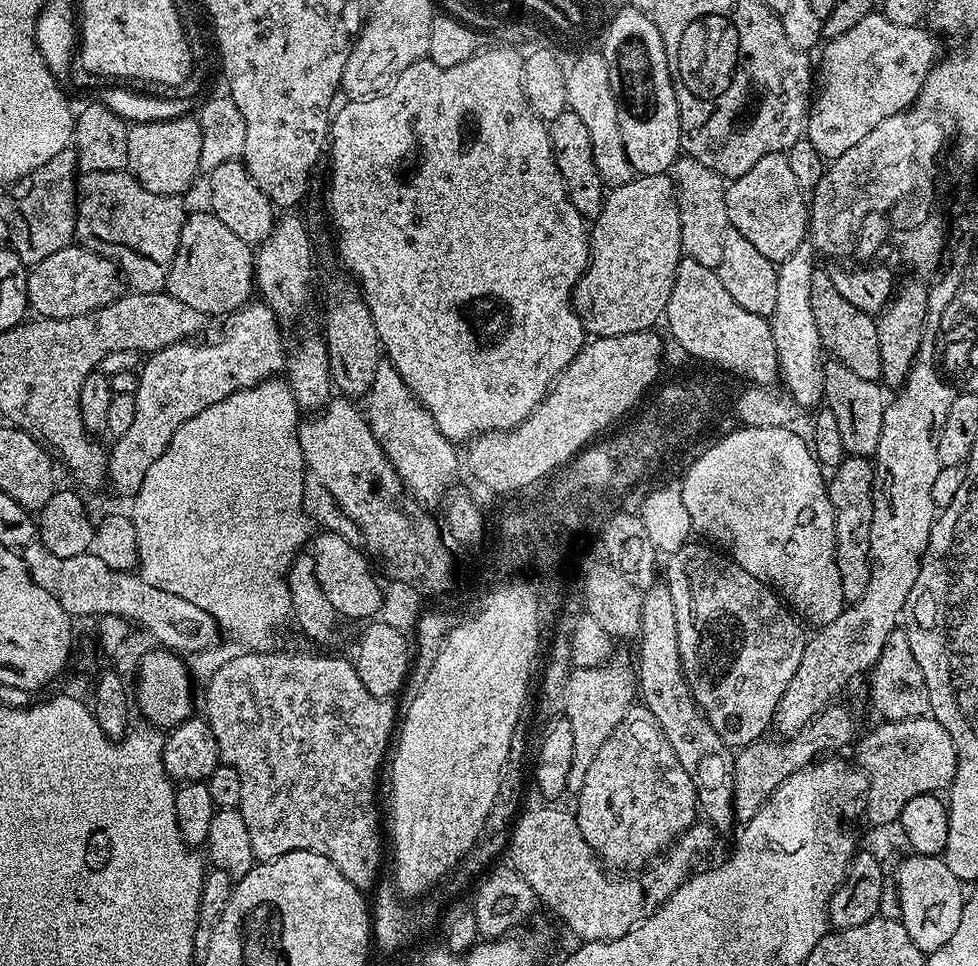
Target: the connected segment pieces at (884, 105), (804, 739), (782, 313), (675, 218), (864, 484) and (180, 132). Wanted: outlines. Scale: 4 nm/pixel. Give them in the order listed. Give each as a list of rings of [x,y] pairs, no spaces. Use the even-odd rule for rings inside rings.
[[[873,12],[858,24],[836,38],[829,39],[821,49],[822,60],[818,62],[816,94],[809,107],[806,121],[806,138],[826,160],[841,157],[851,146],[856,146],[880,121],[898,112],[907,111],[910,104],[919,99],[921,86],[925,84],[930,70],[940,58],[937,37],[922,26],[897,26],[881,12]]]
[[[829,706],[791,738],[761,738],[735,753],[733,762],[733,810],[735,819],[746,822],[758,814],[764,801],[790,774],[823,757],[831,748],[840,748],[852,736],[852,716],[844,708]]]
[[[805,238],[786,258],[778,265],[778,303],[770,317],[774,346],[778,350],[779,379],[784,380],[783,391],[796,403],[797,409],[812,408],[816,410],[824,404],[824,387],[826,374],[824,365],[826,353],[820,342],[818,322],[814,322],[812,310],[812,279],[818,271],[818,253],[811,239]]]
[[[654,174],[653,176],[637,175],[630,182],[622,186],[611,189],[605,195],[604,205],[596,220],[590,224],[590,263],[584,269],[575,289],[574,307],[579,320],[584,323],[584,331],[589,337],[598,336],[621,336],[622,334],[634,334],[635,332],[647,332],[657,327],[656,323],[661,323],[666,306],[670,302],[670,290],[674,290],[674,278],[682,259],[680,243],[682,242],[682,230],[680,229],[680,211],[676,201],[676,186],[668,174]]]
[[[845,455],[839,466],[831,469],[827,477],[828,497],[834,506],[834,538],[836,539],[836,561],[838,574],[842,578],[842,594],[845,601],[851,602],[866,594],[866,586],[870,583],[870,522],[874,518],[874,502],[872,501],[872,469],[873,461],[866,456]]]
[[[185,114],[175,116],[173,120],[155,120],[145,124],[133,123],[128,129],[128,141],[126,142],[126,154],[128,155],[127,167],[138,183],[146,186],[154,194],[166,194],[167,196],[185,195],[184,191],[196,180],[196,175],[201,175],[200,159],[202,158],[202,130],[199,119]]]

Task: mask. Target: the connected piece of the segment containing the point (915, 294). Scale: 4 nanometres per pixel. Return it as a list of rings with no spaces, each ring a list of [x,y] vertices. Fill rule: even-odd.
[[[919,279],[904,280],[895,285],[892,298],[884,311],[875,317],[878,330],[878,354],[882,354],[882,370],[880,380],[889,389],[899,389],[905,378],[910,374],[912,363],[920,349],[920,344],[926,339],[928,322],[928,288]]]

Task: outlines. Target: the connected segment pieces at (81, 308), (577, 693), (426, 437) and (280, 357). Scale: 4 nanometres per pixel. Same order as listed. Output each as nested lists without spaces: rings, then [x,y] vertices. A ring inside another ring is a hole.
[[[69,246],[63,248],[62,250],[54,250],[54,254],[50,254],[50,258],[42,258],[42,262],[31,265],[29,274],[28,274],[28,307],[37,317],[53,320],[54,318],[74,318],[78,314],[86,314],[87,312],[92,312],[95,308],[101,308],[106,306],[112,300],[115,300],[117,296],[121,295],[122,292],[122,276],[118,271],[117,265],[112,264],[104,256],[99,256],[99,251],[93,250],[91,248],[85,248],[83,246]]]
[[[616,658],[607,664],[599,664],[597,668],[573,667],[566,682],[563,710],[570,722],[570,730],[574,730],[574,754],[567,786],[569,793],[579,792],[582,778],[586,778],[586,770],[590,770],[590,762],[594,762],[598,750],[602,750],[602,742],[614,734],[622,718],[626,718],[634,706],[637,696],[636,673],[631,663],[623,664]]]
[[[381,359],[378,370],[374,370],[374,382],[366,403],[376,411],[375,423],[384,424],[384,453],[400,475],[403,487],[407,491],[409,488],[418,499],[425,500],[428,504],[435,500],[443,501],[449,489],[457,483],[456,471],[462,468],[461,457],[460,460],[456,457],[457,445],[438,431],[431,414],[413,396],[391,360]]]
[[[249,302],[239,312],[231,313],[223,321],[224,333],[213,344],[200,344],[196,342],[181,342],[171,344],[162,350],[151,353],[143,361],[138,372],[136,391],[134,393],[134,422],[126,434],[115,437],[116,445],[108,452],[108,478],[107,483],[122,495],[131,497],[142,486],[142,478],[154,462],[170,446],[170,438],[194,414],[202,414],[206,406],[214,406],[214,402],[222,402],[230,394],[238,390],[253,388],[263,380],[271,380],[277,374],[283,373],[286,368],[286,348],[284,340],[280,337],[281,321],[272,313],[272,309],[263,302]]]

